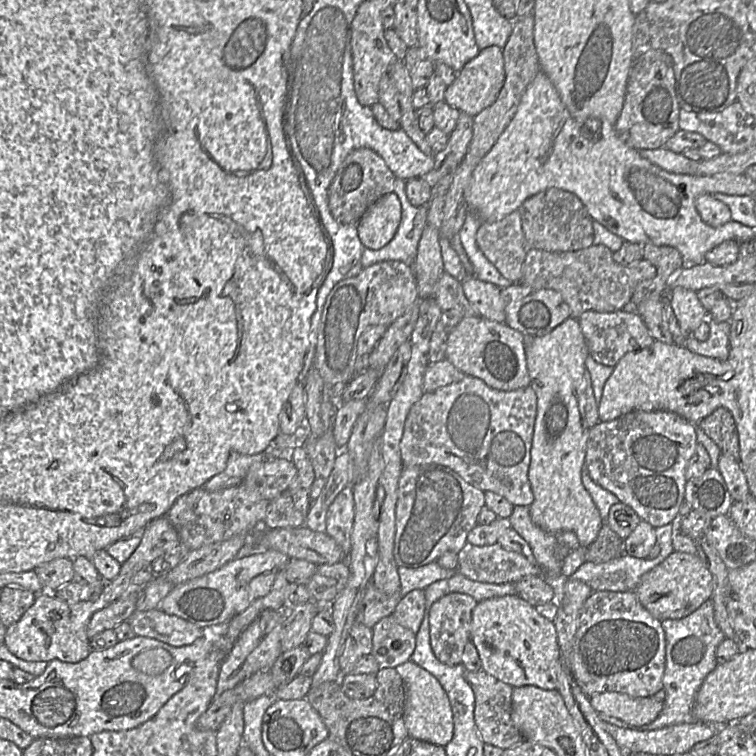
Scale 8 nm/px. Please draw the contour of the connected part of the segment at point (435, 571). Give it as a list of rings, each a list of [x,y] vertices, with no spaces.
[[[436,561],[418,568],[398,567],[400,593],[405,596],[416,589],[425,590],[432,583],[449,579],[455,573],[457,570],[445,569]]]

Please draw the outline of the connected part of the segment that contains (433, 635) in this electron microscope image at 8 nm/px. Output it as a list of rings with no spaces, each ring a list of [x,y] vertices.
[[[449,593],[430,609],[430,645],[436,658],[447,665],[462,663],[462,654],[471,640],[472,611],[477,601],[463,593]]]

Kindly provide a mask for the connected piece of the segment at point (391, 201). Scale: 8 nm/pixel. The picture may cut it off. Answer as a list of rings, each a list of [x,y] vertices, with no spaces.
[[[394,192],[372,204],[356,225],[363,246],[379,250],[387,245],[397,232],[401,214],[401,202]]]

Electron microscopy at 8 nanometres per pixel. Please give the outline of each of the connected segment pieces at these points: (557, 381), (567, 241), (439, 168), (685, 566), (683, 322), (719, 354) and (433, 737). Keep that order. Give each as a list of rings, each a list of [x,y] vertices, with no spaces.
[[[567,318],[544,336],[526,338],[525,354],[530,386],[537,396],[537,412],[531,446],[528,479],[534,500],[529,506],[533,523],[547,533],[573,532],[581,547],[589,546],[604,524],[599,510],[582,483],[589,429],[585,426],[585,360],[588,348],[578,320]]]
[[[549,188],[526,199],[518,208],[525,239],[530,248],[548,252],[573,252],[593,244],[593,219],[581,200],[558,188]]]
[[[460,112],[457,125],[449,135],[445,149],[434,155],[433,169],[420,178],[433,188],[441,178],[454,172],[467,152],[472,135],[473,117]]]
[[[673,551],[663,562],[641,577],[634,592],[642,606],[656,619],[681,619],[711,599],[713,576],[697,554]]]
[[[682,287],[672,288],[669,301],[680,328],[691,335],[703,322],[707,321],[709,312],[703,307],[697,297],[697,292]]]
[[[708,319],[709,323],[709,337],[706,341],[699,341],[693,336],[685,341],[684,347],[693,353],[718,359],[726,360],[729,356],[729,333],[730,323],[717,322]]]
[[[410,660],[395,669],[405,685],[404,723],[409,737],[446,746],[453,737],[453,716],[444,688],[435,676]]]

